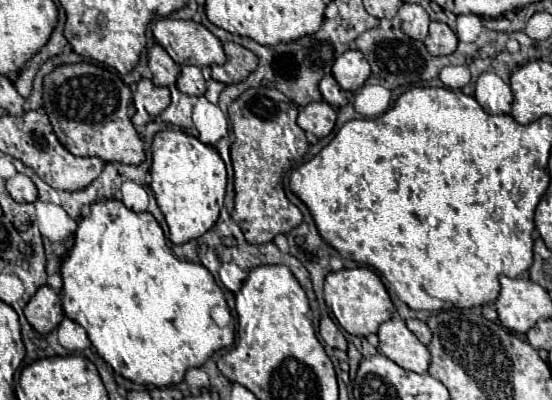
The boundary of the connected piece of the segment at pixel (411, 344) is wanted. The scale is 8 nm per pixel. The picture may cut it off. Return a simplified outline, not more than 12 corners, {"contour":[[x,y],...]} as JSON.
{"contour":[[402,319],[378,329],[378,351],[406,371],[426,373],[428,349]]}

